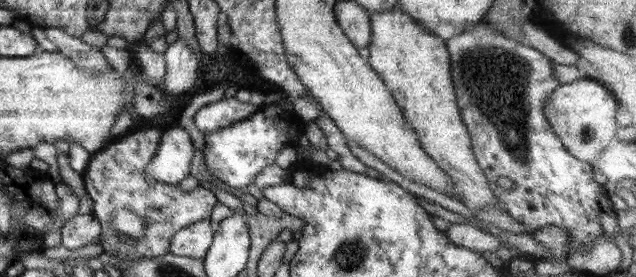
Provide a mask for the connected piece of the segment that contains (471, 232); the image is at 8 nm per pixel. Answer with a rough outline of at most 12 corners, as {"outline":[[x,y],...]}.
{"outline":[[452,224],[445,236],[475,252],[506,246],[484,228]]}

